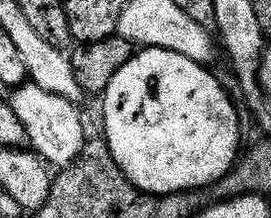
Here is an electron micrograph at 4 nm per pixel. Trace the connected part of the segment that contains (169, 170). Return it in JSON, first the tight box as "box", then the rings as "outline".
{"box":[101,47,240,196],"outline":[[[140,47],[129,62],[109,78],[109,86],[101,93],[101,135],[107,141],[113,162],[121,166],[125,178],[142,192],[154,192],[160,196],[170,192],[203,190],[221,179],[235,163],[240,151],[239,116],[211,70],[173,50]]]}

